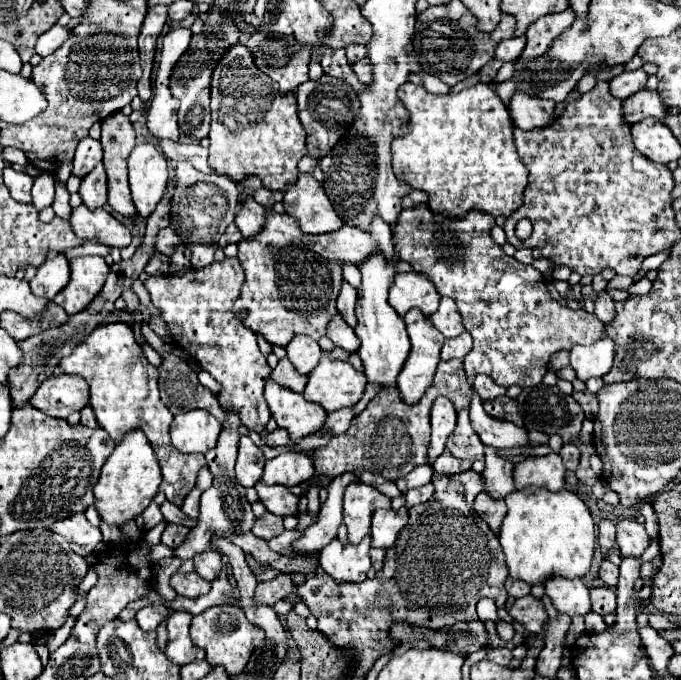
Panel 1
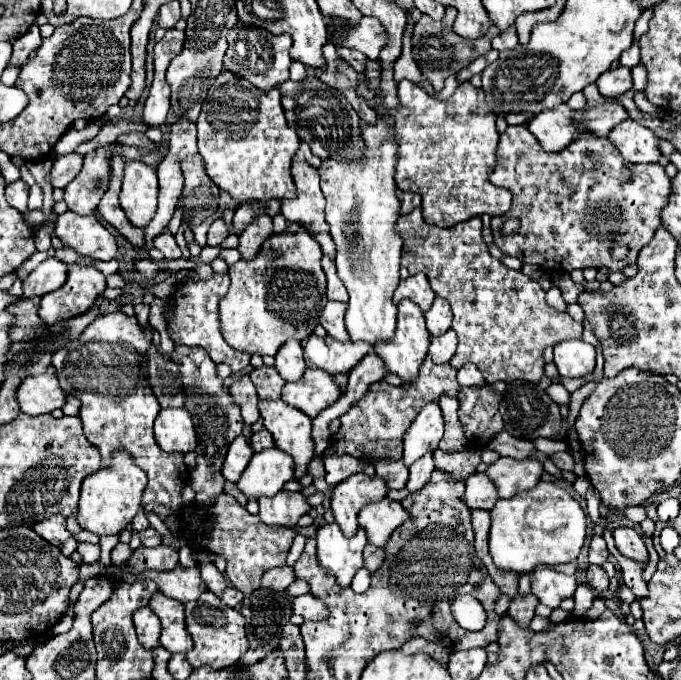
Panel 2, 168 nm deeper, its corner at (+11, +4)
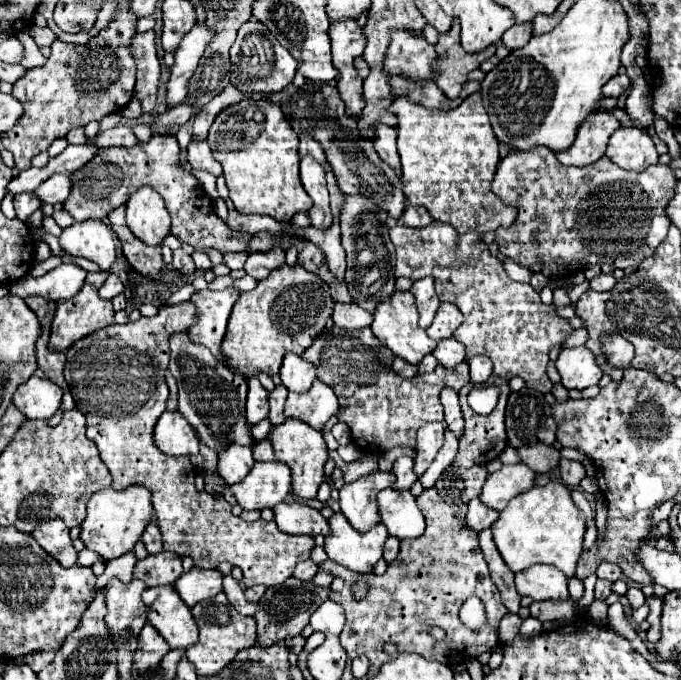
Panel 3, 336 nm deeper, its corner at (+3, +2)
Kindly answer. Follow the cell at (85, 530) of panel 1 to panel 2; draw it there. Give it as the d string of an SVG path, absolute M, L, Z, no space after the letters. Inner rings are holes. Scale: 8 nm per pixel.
M53 515L49 519L39 521L37 525L33 525L33 531L39 537L43 537L45 541L49 541L51 545L57 545L65 557L69 557L77 549L77 541L67 531L65 517L61 517L61 515Z

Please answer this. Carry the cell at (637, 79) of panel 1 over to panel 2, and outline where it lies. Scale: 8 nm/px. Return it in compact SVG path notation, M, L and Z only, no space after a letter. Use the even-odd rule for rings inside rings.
M627 67L609 69L597 79L597 89L603 97L619 97L625 91L629 91L631 87L633 87L631 71Z

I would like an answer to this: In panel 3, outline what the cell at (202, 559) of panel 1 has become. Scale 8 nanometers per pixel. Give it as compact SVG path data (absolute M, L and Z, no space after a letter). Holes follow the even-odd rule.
M225 575L225 577L223 577L223 593L227 595L229 603L231 603L241 615L255 615L257 605L249 603L249 601L245 599L241 585L239 585L231 575Z

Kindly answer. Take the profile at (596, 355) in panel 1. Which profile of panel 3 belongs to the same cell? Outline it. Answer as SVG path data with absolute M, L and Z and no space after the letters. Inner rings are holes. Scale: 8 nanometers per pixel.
M585 345L573 349L561 349L555 365L561 375L561 383L567 389L585 389L597 385L599 379L603 377L603 371L595 355Z

